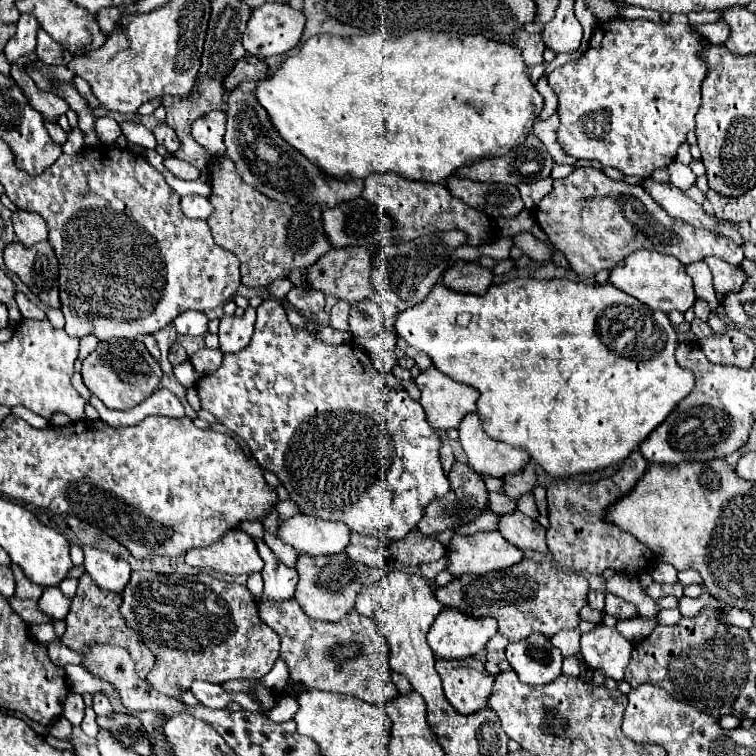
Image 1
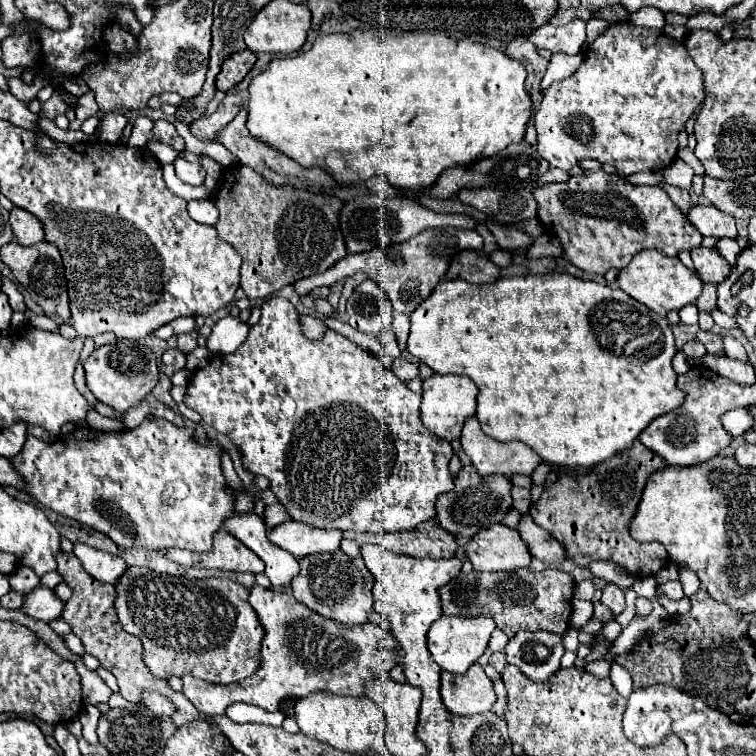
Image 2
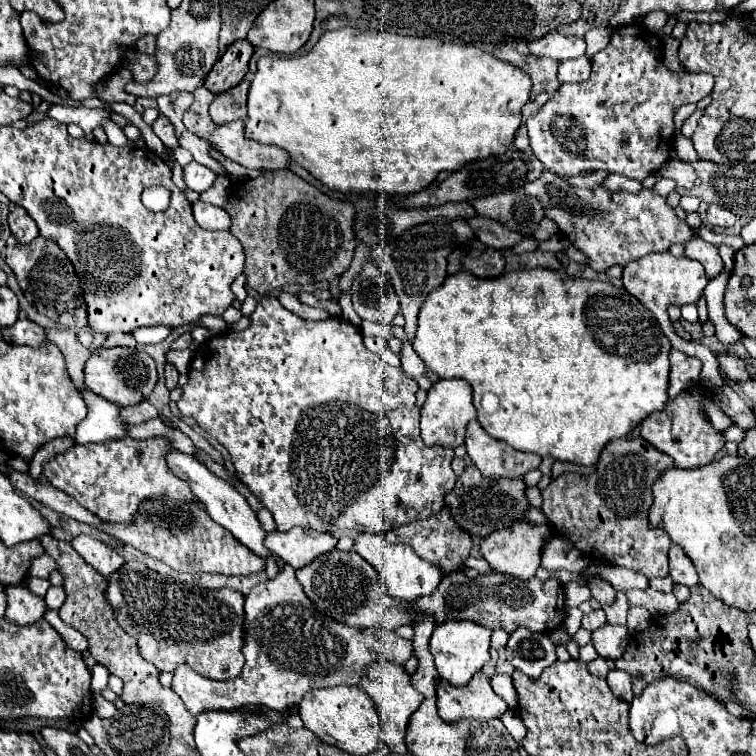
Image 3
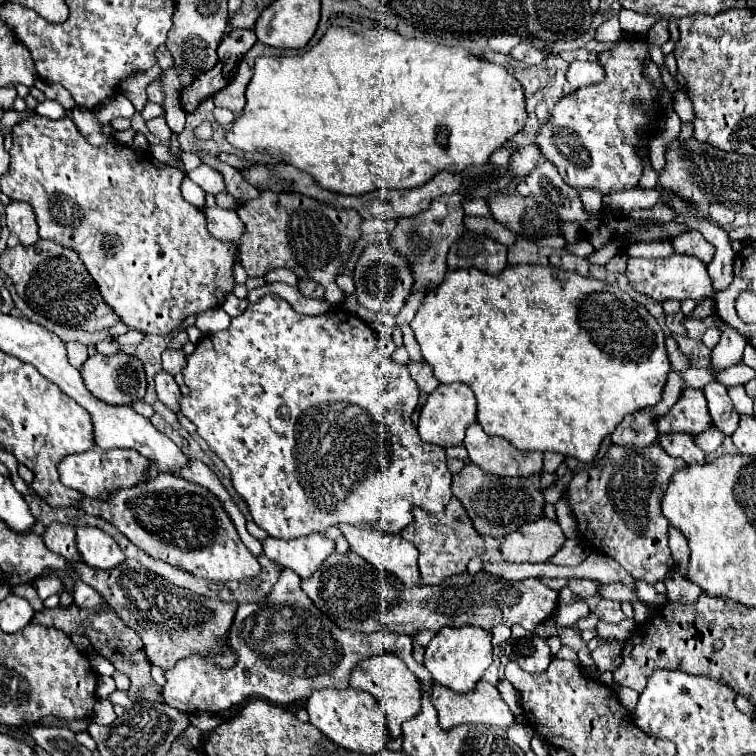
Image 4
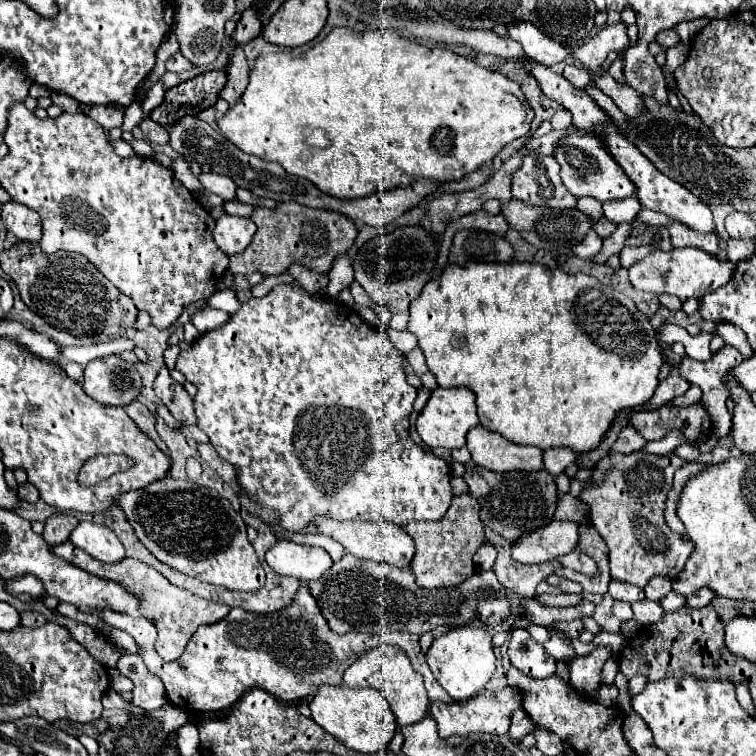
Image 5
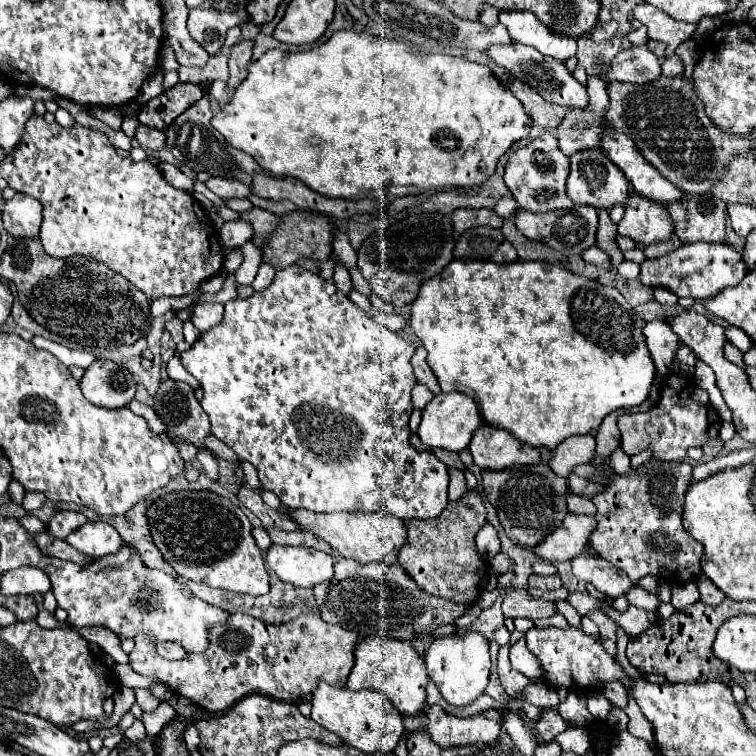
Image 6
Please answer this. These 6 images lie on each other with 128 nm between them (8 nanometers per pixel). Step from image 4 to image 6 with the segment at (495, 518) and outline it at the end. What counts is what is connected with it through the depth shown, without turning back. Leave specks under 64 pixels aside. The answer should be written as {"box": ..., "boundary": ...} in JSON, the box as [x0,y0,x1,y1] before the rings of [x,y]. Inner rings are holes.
{"box":[482,462,568,548],"boundary":[[[542,462],[514,470],[482,470],[482,486],[488,500],[498,510],[506,534],[522,548],[534,548],[536,544],[540,544],[544,536],[560,528],[564,516],[568,514],[566,478],[554,474],[550,466]]]}

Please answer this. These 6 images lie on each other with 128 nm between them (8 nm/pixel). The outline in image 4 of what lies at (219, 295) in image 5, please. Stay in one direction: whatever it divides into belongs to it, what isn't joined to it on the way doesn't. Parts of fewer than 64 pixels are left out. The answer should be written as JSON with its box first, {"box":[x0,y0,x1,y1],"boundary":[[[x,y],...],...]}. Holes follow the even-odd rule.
{"box":[222,294,248,316],"boundary":[[[230,294],[230,296],[226,296],[226,302],[222,304],[222,308],[226,310],[226,314],[228,316],[240,316],[244,310],[246,310],[246,306],[248,306],[248,300],[240,300],[240,298],[236,298],[234,294]]]}

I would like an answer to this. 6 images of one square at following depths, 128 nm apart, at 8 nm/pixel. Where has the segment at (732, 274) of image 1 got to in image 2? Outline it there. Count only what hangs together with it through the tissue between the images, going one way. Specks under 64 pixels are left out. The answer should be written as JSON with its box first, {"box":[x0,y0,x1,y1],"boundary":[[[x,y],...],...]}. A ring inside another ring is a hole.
{"box":[690,246,730,284],"boundary":[[[700,246],[700,248],[694,248],[690,256],[694,260],[694,268],[702,282],[720,284],[724,278],[728,278],[730,264],[716,252],[716,248]]]}

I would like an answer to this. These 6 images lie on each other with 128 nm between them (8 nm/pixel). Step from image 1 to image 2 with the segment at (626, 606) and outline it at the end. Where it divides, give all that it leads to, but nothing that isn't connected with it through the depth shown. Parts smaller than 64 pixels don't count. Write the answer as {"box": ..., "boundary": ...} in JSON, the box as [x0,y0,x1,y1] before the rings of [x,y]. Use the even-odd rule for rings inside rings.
{"box":[600,584,626,616],"boundary":[[[608,584],[608,586],[602,590],[600,602],[604,602],[604,606],[608,606],[614,616],[620,614],[620,612],[626,608],[626,604],[624,604],[624,592],[622,592],[618,586],[614,586],[614,584]]]}

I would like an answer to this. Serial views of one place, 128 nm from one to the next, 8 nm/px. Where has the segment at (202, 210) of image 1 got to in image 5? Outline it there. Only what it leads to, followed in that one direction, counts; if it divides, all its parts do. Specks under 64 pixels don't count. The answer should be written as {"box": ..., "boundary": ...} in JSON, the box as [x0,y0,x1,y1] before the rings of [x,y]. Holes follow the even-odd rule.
{"box":[214,214,256,254],"boundary":[[[224,214],[216,220],[214,228],[214,242],[222,252],[238,254],[244,252],[246,246],[252,242],[252,236],[256,234],[256,224],[250,218],[238,218]]]}

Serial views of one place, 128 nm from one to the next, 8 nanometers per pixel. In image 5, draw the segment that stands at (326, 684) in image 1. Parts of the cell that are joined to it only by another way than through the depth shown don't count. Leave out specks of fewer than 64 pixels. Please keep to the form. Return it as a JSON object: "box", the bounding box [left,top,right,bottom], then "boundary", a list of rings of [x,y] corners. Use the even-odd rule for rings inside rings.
{"box":[98,582,454,712],"boundary":[[[300,582],[300,590],[290,608],[284,608],[268,616],[252,614],[242,608],[232,608],[226,618],[214,624],[200,626],[196,634],[190,638],[186,652],[176,662],[164,662],[154,650],[156,626],[148,618],[132,618],[128,614],[106,610],[102,610],[98,618],[112,626],[124,628],[138,642],[140,658],[144,660],[146,668],[164,682],[168,700],[185,710],[216,712],[228,708],[244,692],[252,688],[266,690],[282,702],[310,698],[316,694],[316,688],[320,684],[342,684],[344,670],[360,654],[380,644],[396,644],[408,654],[412,666],[424,676],[428,698],[432,702],[438,700],[454,704],[454,700],[444,692],[444,688],[440,688],[432,670],[428,668],[426,656],[420,648],[420,636],[410,632],[336,634],[326,626],[326,620],[320,614],[318,604],[312,598],[306,582]]]}

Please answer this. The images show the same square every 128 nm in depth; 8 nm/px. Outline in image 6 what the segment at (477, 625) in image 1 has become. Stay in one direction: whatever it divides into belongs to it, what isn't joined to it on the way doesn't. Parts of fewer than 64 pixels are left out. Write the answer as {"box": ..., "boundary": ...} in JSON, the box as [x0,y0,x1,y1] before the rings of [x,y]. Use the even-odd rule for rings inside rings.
{"box":[426,632,490,706],"boundary":[[[468,632],[464,636],[436,638],[426,650],[426,668],[428,678],[436,684],[436,688],[440,690],[442,698],[448,704],[466,706],[474,702],[480,694],[484,694],[484,688],[488,686],[488,674],[490,674],[488,640],[476,632]]]}

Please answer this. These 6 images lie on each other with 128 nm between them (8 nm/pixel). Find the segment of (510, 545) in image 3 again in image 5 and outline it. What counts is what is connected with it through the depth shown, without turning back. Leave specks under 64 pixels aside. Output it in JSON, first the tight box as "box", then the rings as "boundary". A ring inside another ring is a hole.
{"box":[512,520,578,564],"boundary":[[[554,520],[548,526],[522,536],[512,546],[512,558],[522,564],[540,564],[574,552],[578,546],[578,524]]]}

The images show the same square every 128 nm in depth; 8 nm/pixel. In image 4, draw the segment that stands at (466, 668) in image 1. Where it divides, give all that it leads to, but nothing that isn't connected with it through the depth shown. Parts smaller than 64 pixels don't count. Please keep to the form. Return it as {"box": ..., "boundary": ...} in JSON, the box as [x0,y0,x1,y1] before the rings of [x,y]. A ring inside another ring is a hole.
{"box":[432,680,514,730],"boundary":[[[480,680],[478,688],[474,692],[468,694],[458,694],[452,692],[450,688],[444,686],[432,686],[432,704],[438,710],[438,724],[444,726],[446,730],[460,726],[460,724],[490,724],[490,726],[498,726],[498,728],[510,728],[510,724],[514,724],[514,714],[508,708],[508,704],[502,700],[500,692],[496,686]]]}

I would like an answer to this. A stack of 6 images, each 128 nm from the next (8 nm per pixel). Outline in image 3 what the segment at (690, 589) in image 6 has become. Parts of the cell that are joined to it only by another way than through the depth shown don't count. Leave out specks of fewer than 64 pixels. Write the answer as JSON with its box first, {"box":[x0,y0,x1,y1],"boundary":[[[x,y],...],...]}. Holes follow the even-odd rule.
{"box":[588,564,648,590],"boundary":[[[590,564],[588,572],[606,578],[616,590],[630,590],[630,588],[638,588],[638,590],[648,590],[648,580],[632,570],[620,568],[620,566],[610,566],[610,564]]]}

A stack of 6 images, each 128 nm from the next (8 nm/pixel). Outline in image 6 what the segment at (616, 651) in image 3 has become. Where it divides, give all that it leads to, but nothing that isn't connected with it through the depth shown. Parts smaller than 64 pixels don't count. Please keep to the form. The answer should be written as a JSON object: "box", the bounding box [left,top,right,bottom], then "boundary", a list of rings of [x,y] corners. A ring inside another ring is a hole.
{"box":[602,682,628,708],"boundary":[[[612,682],[612,684],[606,684],[602,688],[602,694],[618,708],[626,708],[628,706],[628,696],[626,696],[626,690],[624,686],[620,686],[618,682]]]}

